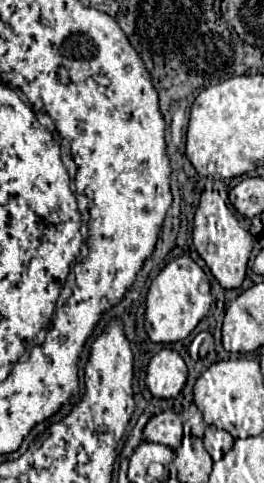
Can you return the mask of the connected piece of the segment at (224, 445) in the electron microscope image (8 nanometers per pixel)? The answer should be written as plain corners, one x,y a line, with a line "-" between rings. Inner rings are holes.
210,425
208,431
206,431
206,435
204,435
206,451
210,453
210,457
214,461
220,461
222,455
232,447
232,443
234,443
232,435
226,433
226,431
222,431
222,429
218,429
218,427
214,427
214,425

